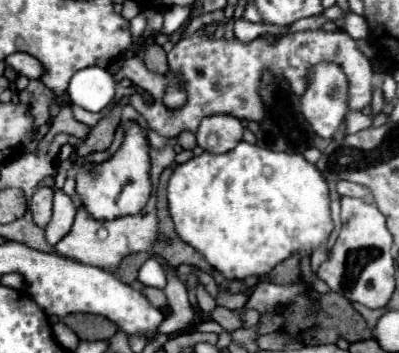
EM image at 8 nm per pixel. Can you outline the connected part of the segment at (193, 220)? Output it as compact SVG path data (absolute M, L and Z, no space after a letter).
M245 141L227 153L203 153L177 165L167 185L167 199L177 235L197 249L225 279L265 277L293 253L311 257L315 249L327 245L333 231L329 187L319 169L301 153L277 153Z

